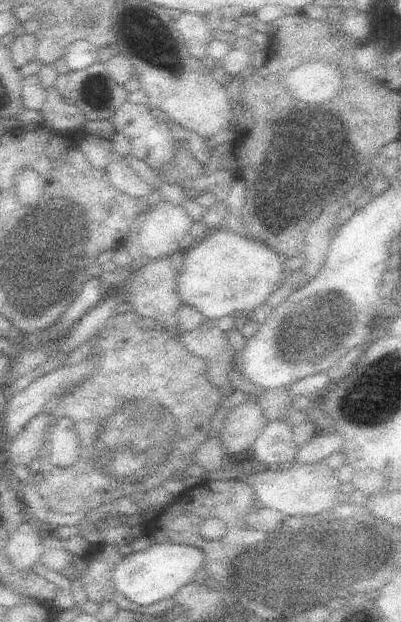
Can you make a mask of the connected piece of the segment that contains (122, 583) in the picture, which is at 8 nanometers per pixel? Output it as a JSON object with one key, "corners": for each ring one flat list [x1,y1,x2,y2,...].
{"corners":[[156,543,144,551,126,550,123,558,112,570,112,581,115,593,122,594,136,605,150,605,160,599,174,595,184,584,202,576,204,554,197,547,176,545,176,543]]}

